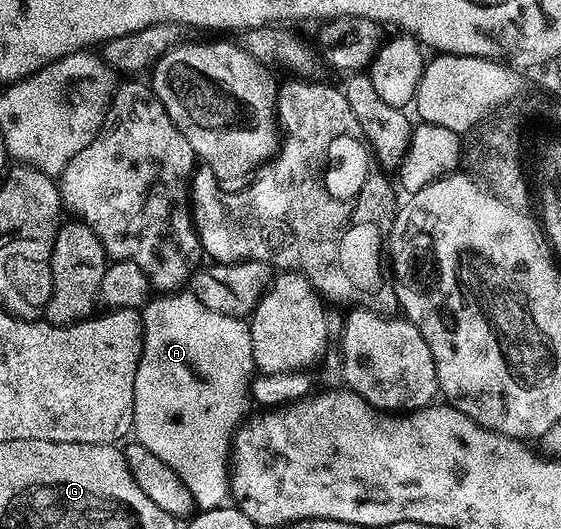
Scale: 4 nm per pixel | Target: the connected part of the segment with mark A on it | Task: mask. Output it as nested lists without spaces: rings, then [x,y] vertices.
[[[176,291],[170,295],[160,296],[158,299],[160,301],[148,300],[141,310],[143,315],[143,350],[141,351],[141,363],[137,367],[137,383],[135,384],[133,437],[134,440],[140,441],[145,447],[149,447],[149,451],[153,451],[153,455],[157,455],[157,459],[161,459],[169,467],[173,467],[173,471],[177,471],[177,475],[181,475],[181,482],[187,485],[187,489],[191,491],[196,506],[200,510],[220,508],[226,502],[224,499],[228,498],[230,492],[229,458],[231,442],[236,429],[248,416],[247,401],[249,402],[251,382],[257,373],[253,359],[251,327],[244,318],[221,315],[221,311],[213,311],[209,307],[205,307],[205,303],[196,299],[194,292],[191,291]]]

